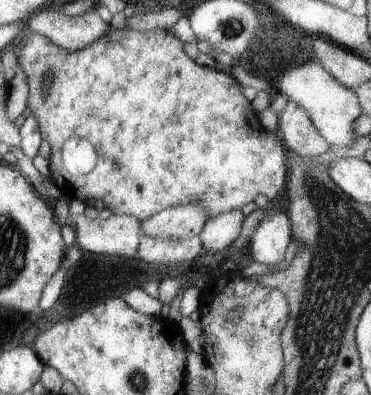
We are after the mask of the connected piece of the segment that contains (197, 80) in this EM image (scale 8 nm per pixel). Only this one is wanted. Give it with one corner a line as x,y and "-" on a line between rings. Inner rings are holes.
124,27
124,29
108,31
106,35
102,35
102,39
98,39
84,51
76,51
76,53
70,53
70,51
58,47
46,35
38,35
38,33
30,33
30,31
24,31
18,41
24,41
24,49
18,59
18,65
22,67
22,71
28,77
28,87
30,87
28,109
40,125
40,139
48,141
52,147
52,153
48,159
50,181
58,187
58,191
62,193
64,199
70,199
70,201
80,199
82,203
100,199
104,203
104,209
110,209
112,215
128,215
128,217
136,217
140,223
144,223
146,219
150,219
152,215
156,215
164,209
174,209
174,207
182,207
182,205
190,205
190,203
202,205
204,209
208,209
208,219
214,219
220,213
240,211
246,203
254,203
256,195
264,195
264,197
268,197
268,201
272,201
280,191
286,189
288,149
284,147
282,139
278,137
278,131
266,131
260,125
258,115
254,113
250,101
246,101
244,95
240,93
240,83
230,73
220,73
216,69
200,67
198,63
194,63
194,59
190,59
184,53
184,43
178,37
174,37
170,31
154,29
154,31
142,33
142,31
-
46,71
52,71
52,87
50,87
48,95
42,97
42,75

